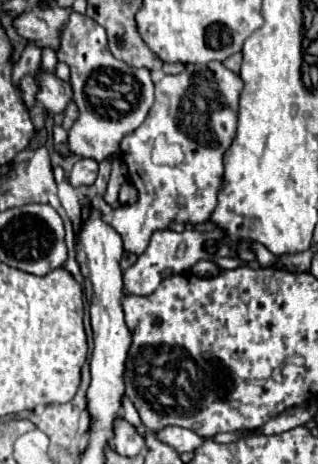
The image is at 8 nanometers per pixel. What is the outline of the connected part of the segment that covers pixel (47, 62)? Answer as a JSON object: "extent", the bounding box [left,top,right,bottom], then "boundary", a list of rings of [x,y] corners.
{"extent":[42,48,58,73],"boundary":[[[43,48],[42,50],[42,68],[54,73],[56,64],[58,63],[58,59],[56,54],[50,48]]]}

